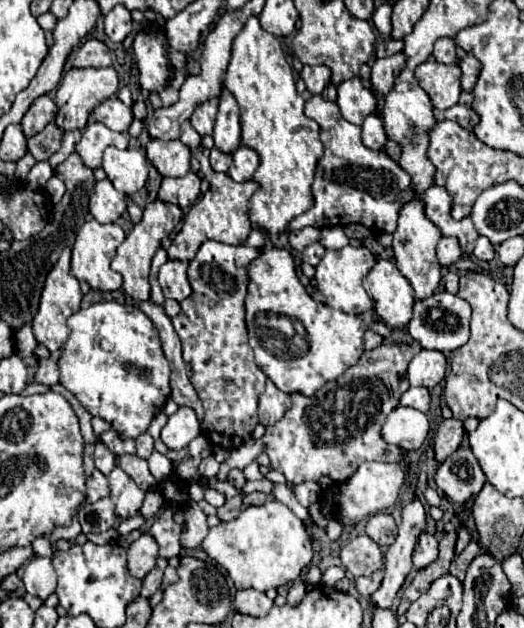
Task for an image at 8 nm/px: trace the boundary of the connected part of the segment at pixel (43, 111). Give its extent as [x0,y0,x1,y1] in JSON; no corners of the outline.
[20,96,58,138]

